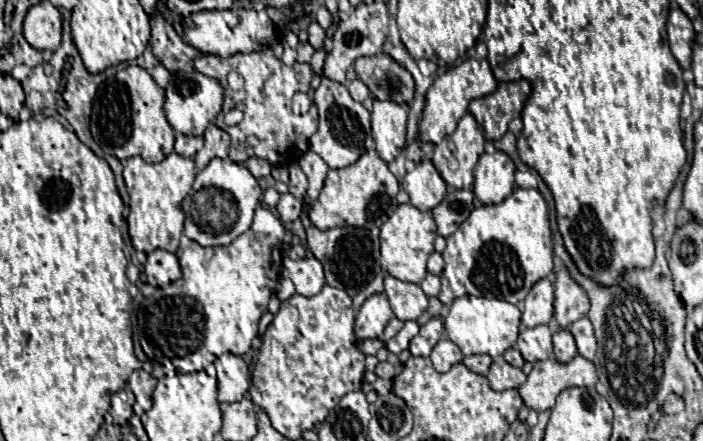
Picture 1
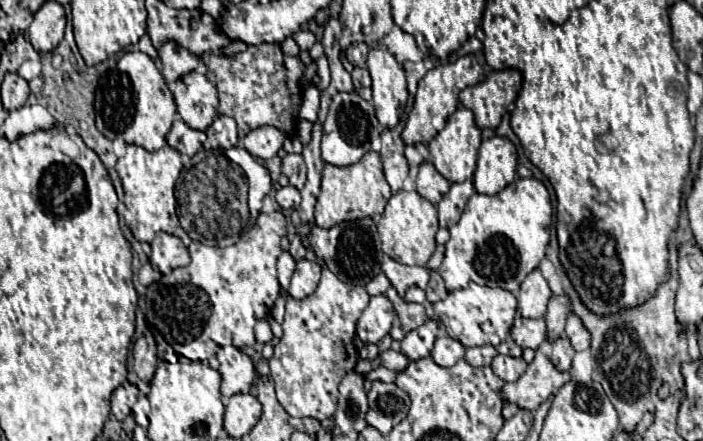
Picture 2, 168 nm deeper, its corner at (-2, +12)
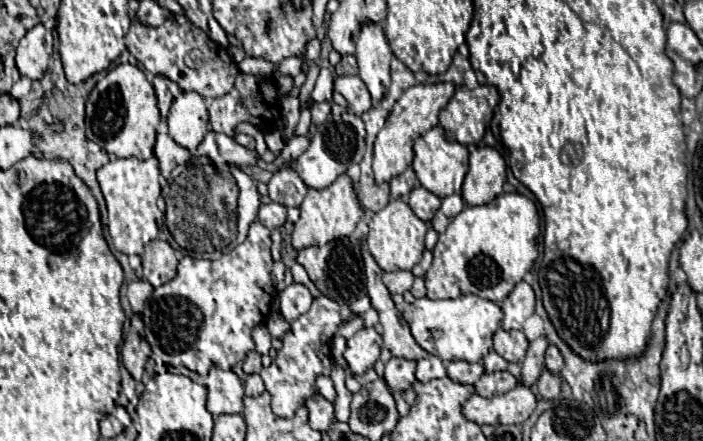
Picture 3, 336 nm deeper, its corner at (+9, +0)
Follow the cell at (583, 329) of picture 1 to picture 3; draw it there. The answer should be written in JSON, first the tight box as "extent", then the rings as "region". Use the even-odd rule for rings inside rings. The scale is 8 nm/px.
{"extent":[544,346,564,374],"region":[[[548,346],[544,358],[546,358],[546,370],[550,370],[552,374],[560,374],[560,370],[564,366],[564,360],[562,360],[558,348],[556,346]]]}

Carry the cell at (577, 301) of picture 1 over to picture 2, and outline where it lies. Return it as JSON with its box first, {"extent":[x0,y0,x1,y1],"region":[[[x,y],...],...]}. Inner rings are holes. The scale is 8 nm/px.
{"extent":[545,294,573,340],"region":[[[567,294],[551,296],[551,300],[549,300],[549,312],[547,312],[547,316],[545,316],[549,340],[555,340],[555,338],[559,338],[559,336],[563,334],[567,316],[569,316],[571,312],[573,312],[573,304],[571,304],[571,300],[569,300]]]}

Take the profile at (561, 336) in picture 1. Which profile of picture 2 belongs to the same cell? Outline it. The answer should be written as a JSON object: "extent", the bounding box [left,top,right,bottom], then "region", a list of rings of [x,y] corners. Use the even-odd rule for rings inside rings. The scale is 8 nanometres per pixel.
{"extent":[551,336,575,370],"region":[[[561,336],[553,342],[553,354],[551,354],[551,362],[559,368],[559,370],[569,370],[571,362],[573,362],[575,350],[571,348],[571,342],[567,340],[567,336]]]}

